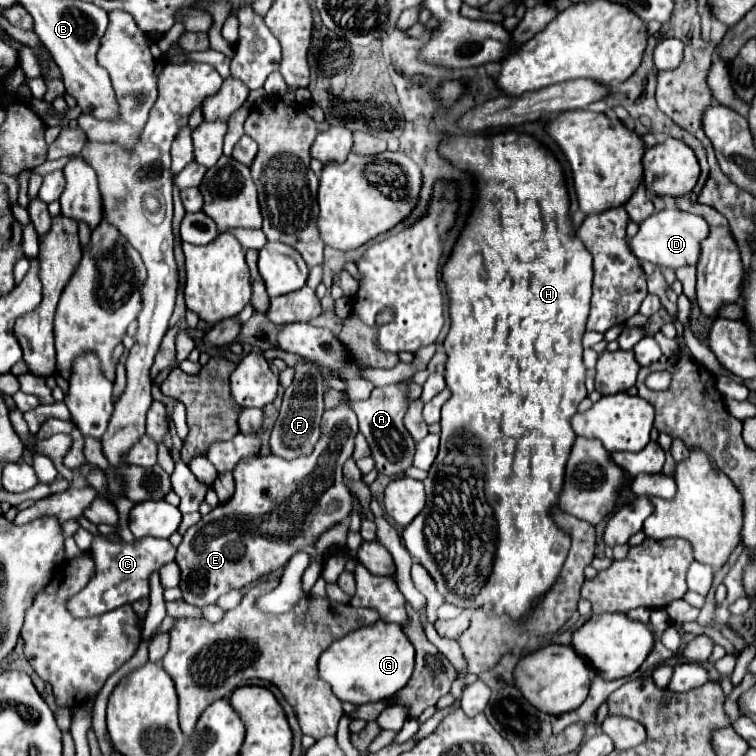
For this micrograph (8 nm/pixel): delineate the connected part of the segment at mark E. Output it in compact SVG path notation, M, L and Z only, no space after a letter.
M346 403L338 405L322 417L322 435L310 455L300 459L284 461L276 455L260 455L252 459L242 459L234 469L236 491L232 499L224 505L218 505L212 513L202 517L194 527L188 529L182 543L178 545L176 563L182 571L180 589L184 601L196 607L216 603L216 599L230 589L242 589L258 581L262 575L268 575L288 563L288 559L298 553L302 547L316 545L316 539L332 525L338 525L348 519L352 511L352 495L342 481L342 465L354 451L354 437L358 433L358 419L348 409Z

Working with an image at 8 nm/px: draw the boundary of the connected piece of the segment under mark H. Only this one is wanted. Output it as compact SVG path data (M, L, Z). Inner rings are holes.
M500 133L496 137L454 137L440 145L440 155L454 165L472 171L478 177L478 203L454 247L452 257L448 259L442 275L446 281L448 297L450 297L450 317L452 327L444 341L444 349L448 355L446 361L446 385L452 391L452 397L442 407L442 437L440 437L440 453L432 463L428 477L422 481L426 487L426 505L414 517L414 521L404 529L402 541L408 553L426 567L426 571L436 579L436 589L444 595L446 603L458 603L468 609L482 609L486 603L492 605L492 615L510 615L514 621L524 621L530 611L536 607L536 599L544 597L550 587L554 587L560 577L560 567L568 555L570 539L568 533L556 527L552 519L552 509L558 503L558 495L564 485L564 467L570 455L570 449L576 441L576 433L570 427L570 417L576 415L578 403L586 397L584 375L586 367L582 361L582 335L586 331L586 319L590 311L592 297L592 255L586 251L582 241L574 239L572 221L568 217L568 191L562 177L562 167L558 161L532 137L524 133Z

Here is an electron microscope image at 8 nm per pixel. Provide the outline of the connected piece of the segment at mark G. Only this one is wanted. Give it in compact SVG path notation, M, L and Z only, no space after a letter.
M376 621L366 627L358 627L346 637L334 641L318 661L320 679L330 685L340 701L350 701L354 705L374 703L396 695L406 687L414 669L414 647L404 635L398 623Z

